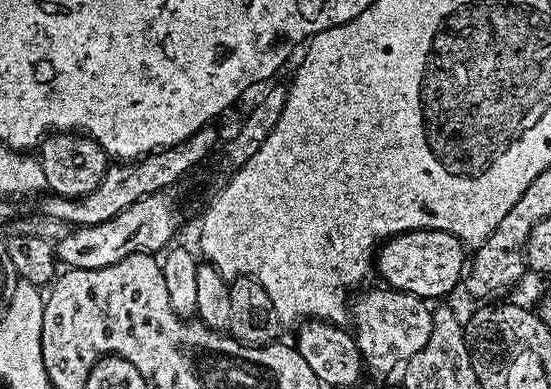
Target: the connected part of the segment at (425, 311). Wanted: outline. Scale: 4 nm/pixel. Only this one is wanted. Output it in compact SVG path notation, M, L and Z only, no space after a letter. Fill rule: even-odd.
M389 286L370 288L358 297L353 297L348 308L348 316L354 320L352 335L362 355L362 363L374 372L390 372L398 360L405 362L420 351L428 334L432 334L432 308L416 294L396 292Z

